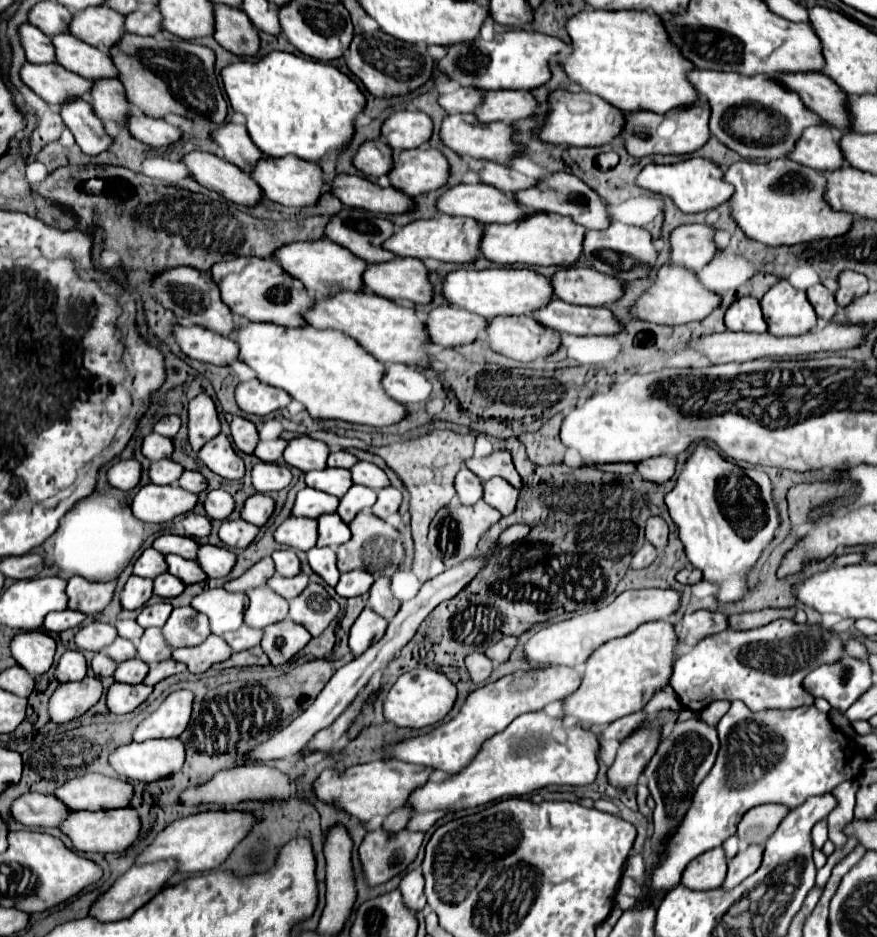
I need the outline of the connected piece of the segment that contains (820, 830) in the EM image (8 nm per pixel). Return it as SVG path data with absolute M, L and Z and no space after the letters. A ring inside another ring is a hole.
M821 820L813 826L813 832L811 832L811 838L813 838L813 848L821 850L823 844L827 842L827 820Z

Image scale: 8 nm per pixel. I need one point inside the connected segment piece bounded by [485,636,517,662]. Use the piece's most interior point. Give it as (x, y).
(500, 652)

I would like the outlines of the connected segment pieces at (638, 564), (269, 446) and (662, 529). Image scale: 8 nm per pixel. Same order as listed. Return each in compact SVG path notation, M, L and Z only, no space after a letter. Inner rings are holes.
M647 542L635 556L633 556L633 562L631 562L631 568L633 570L641 570L641 568L647 568L653 560L657 558L657 550Z
M271 440L271 442L259 442L255 456L263 462L279 462L283 456L283 450L287 448L287 440Z
M651 516L647 520L647 530L645 530L645 538L657 548L663 550L667 546L669 540L669 526L661 516Z

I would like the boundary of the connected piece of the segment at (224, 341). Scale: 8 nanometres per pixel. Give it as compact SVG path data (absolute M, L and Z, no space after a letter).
M181 318L181 324L175 325L175 336L177 336L177 342L181 346L181 350L191 356L193 360L199 360L199 362L209 362L209 364L215 364L215 366L231 366L233 362L239 362L239 346L237 342L233 342L231 338L225 338L221 334L215 334L213 330L207 330L207 328L199 328L197 324Z

